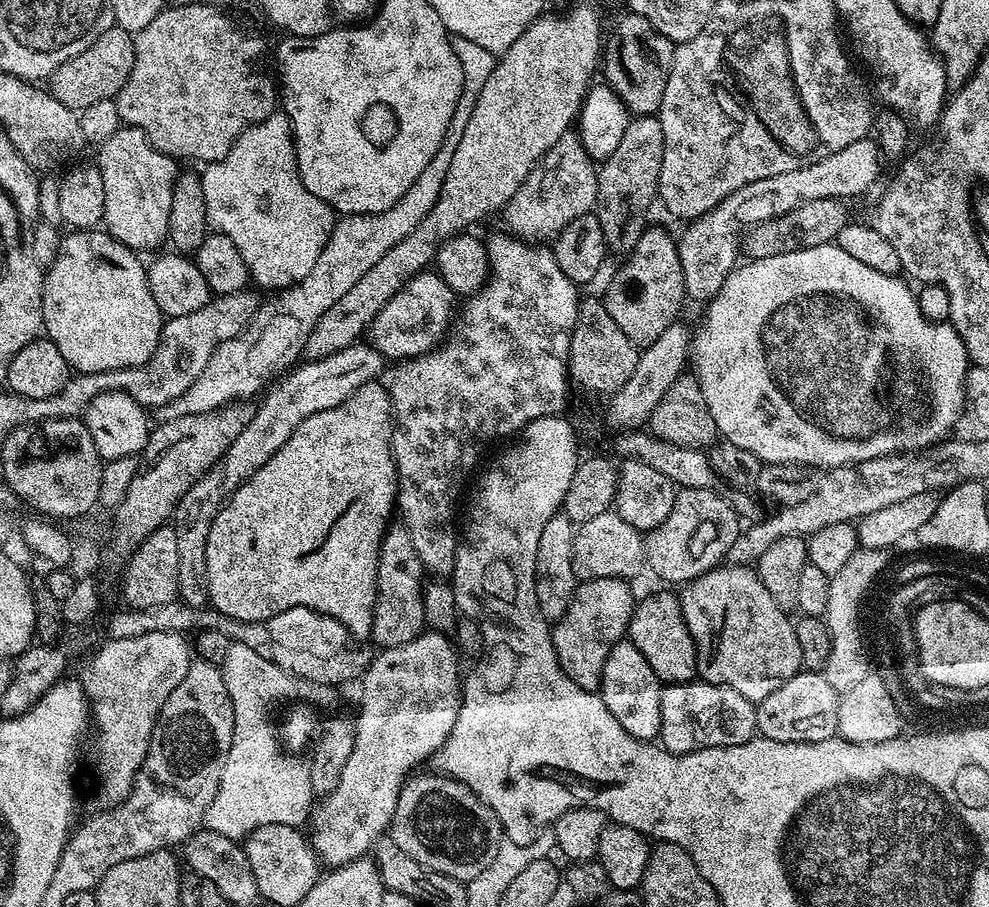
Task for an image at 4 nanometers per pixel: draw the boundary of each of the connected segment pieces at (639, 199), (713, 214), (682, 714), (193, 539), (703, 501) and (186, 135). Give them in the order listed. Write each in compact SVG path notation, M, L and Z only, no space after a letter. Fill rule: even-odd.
M640 114L629 119L626 134L622 134L622 142L614 149L614 154L599 165L598 194L594 214L604 231L604 238L609 249L627 257L638 246L643 234L648 211L658 200L660 187L660 171L662 170L662 126L659 119L652 114Z
M867 136L808 167L747 183L727 195L714 210L691 221L677 239L685 295L701 302L716 296L722 282L737 265L742 237L749 228L789 213L806 201L826 197L848 200L850 196L864 193L877 180L880 162L882 155L877 141Z
M664 684L660 690L660 705L662 726L658 740L675 756L707 748L738 746L757 735L756 704L742 698L738 690L730 690L725 684Z
M357 342L329 356L297 363L263 393L264 401L255 405L254 418L246 422L242 434L238 434L234 442L230 442L220 461L205 472L202 478L198 478L198 482L194 482L194 486L190 486L190 490L186 490L186 494L176 503L174 513L174 527L178 538L176 594L183 603L195 609L205 607L209 603L206 538L210 534L214 518L224 507L228 497L236 491L236 487L255 474L284 445L286 438L290 438L290 434L294 434L294 430L298 430L298 426L302 426L302 422L310 418L310 414L322 414L322 410L330 410L346 402L346 398L350 398L354 390L358 390L364 384L373 383L379 377L376 375L379 374L380 367L382 372L385 364L385 357L381 356L371 343Z
M679 489L674 498L674 510L670 510L666 522L662 522L662 526L658 526L643 537L644 558L647 567L652 567L653 574L661 576L668 583L665 585L683 586L688 581L706 574L727 557L730 546L734 546L734 542L739 538L742 531L742 523L740 524L739 520L741 517L738 515L737 509L733 508L725 497L723 500L720 495L719 491Z
M207 2L200 4L176 4L173 3L167 8L163 8L154 18L154 22L150 22L150 26L146 26L134 36L134 66L130 70L130 78L126 78L126 86L122 86L122 90L114 97L118 106L118 114L120 115L121 125L137 128L142 130L142 134L146 134L149 144L157 148L160 152L166 153L167 156L184 160L204 160L203 162L211 162L221 160L224 155L232 148L232 144L240 135L244 133L244 129L262 122L272 112L278 108L278 88L274 83L274 76L268 73L268 64L270 68L270 60L264 57L264 44L256 36L247 36L244 32L239 32L230 21L227 20L225 13L219 8L211 8Z

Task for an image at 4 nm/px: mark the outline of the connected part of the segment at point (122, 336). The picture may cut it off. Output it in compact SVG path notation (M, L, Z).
M72 230L68 232L60 241L60 249L56 251L54 262L46 270L44 278L44 293L42 294L42 310L44 311L44 327L47 339L58 346L58 351L62 353L62 358L66 358L69 369L73 373L81 372L105 372L106 370L118 370L119 368L142 368L152 355L158 345L160 345L160 325L162 323L162 313L158 302L154 302L154 294L150 294L148 285L148 273L145 265L140 265L141 257L132 249L126 247L122 242L118 242L114 237L109 236L104 230Z

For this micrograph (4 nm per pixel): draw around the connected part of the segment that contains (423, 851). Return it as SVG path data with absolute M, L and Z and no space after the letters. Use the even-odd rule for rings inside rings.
M431 774L432 776L413 775L405 779L400 789L398 806L392 815L390 835L410 858L417 860L429 872L441 872L453 876L455 880L467 882L473 880L482 870L486 870L498 853L502 841L502 825L494 810L486 802L482 802L468 789L461 780L454 780L451 776Z

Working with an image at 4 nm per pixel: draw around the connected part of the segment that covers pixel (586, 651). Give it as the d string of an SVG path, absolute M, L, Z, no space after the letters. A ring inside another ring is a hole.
M619 576L583 581L572 596L568 612L558 621L558 626L552 628L558 662L564 673L578 682L582 690L595 692L599 689L602 670L613 644L625 639L634 607L632 588L628 584L631 583Z

